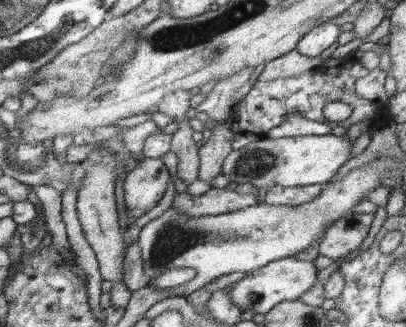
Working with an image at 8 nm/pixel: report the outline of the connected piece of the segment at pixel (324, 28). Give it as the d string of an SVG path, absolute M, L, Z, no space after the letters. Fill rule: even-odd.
M330 21L323 22L318 24L316 28L311 29L307 34L304 34L295 49L303 56L311 58L319 56L332 44L337 43L338 36L341 33L338 24Z

